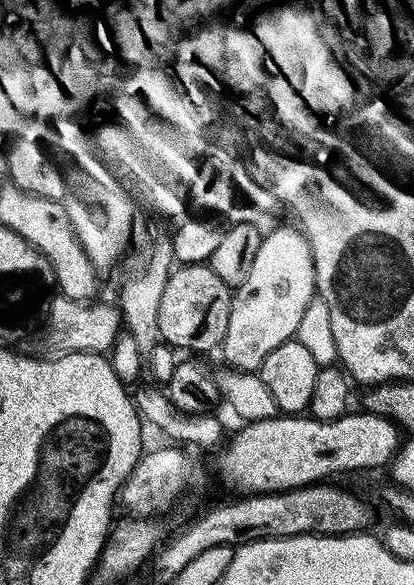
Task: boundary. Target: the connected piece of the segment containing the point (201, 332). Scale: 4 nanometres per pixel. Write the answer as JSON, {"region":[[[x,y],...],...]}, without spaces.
{"region":[[[183,263],[169,272],[167,289],[159,300],[159,333],[174,349],[186,347],[186,352],[213,351],[222,346],[227,333],[233,291],[219,278],[208,263]]]}

